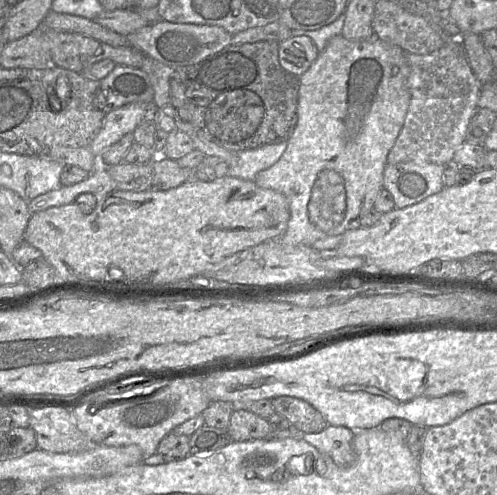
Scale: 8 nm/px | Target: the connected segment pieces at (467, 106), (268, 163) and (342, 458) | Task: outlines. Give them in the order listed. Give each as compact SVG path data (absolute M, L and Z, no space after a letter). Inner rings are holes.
M459 39L444 43L442 48L427 55L405 52L410 67L408 88L411 95L403 127L387 156L387 165L401 162L444 165L451 160L455 151L466 142L467 130L478 107L481 82L473 73Z
M287 142L268 144L236 153L235 165L229 165L228 176L253 180L255 176L275 164L287 147Z
M328 425L319 433L304 433L303 440L329 455L337 466L349 468L357 459L354 436L353 429Z

